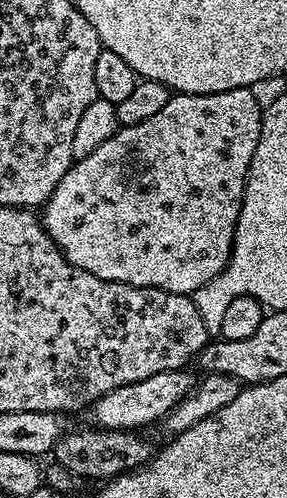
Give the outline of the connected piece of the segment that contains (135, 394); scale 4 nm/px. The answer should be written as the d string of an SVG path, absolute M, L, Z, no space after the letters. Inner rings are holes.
M180 368L160 370L160 374L152 374L152 378L144 378L140 382L132 382L104 394L88 409L88 415L94 419L93 427L107 432L129 432L146 430L142 428L156 423L157 420L158 423L165 421L168 413L194 390L195 377L190 377L188 373L189 371Z

